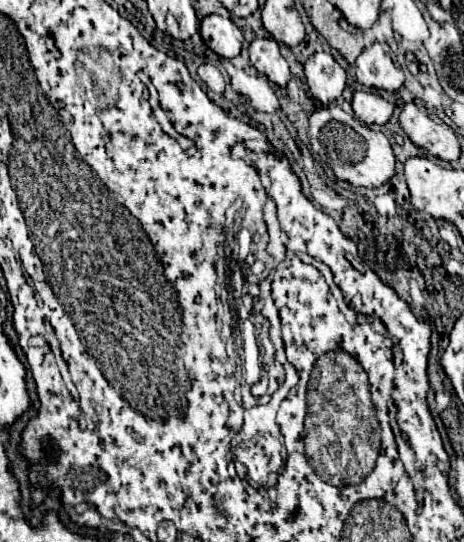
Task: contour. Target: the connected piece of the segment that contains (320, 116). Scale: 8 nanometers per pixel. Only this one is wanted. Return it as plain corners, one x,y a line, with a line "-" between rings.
338,105
318,109
310,115
308,139
314,153
326,161
332,167
334,175
342,181
370,189
386,183
394,175
394,151
388,137
382,131
374,131
368,125
360,123
356,117
350,117

